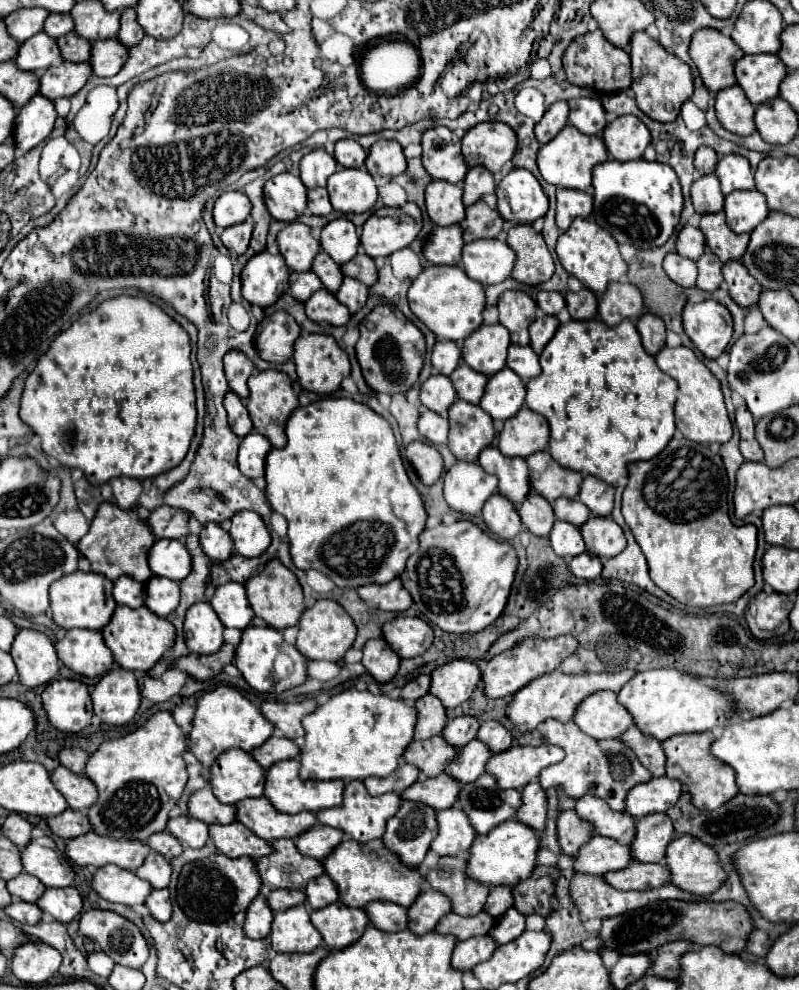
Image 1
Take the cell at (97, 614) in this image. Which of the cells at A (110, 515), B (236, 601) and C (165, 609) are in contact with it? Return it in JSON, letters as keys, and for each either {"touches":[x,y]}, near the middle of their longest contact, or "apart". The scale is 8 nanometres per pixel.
{"A":{"touches":[102,575]},"B":"apart","C":"apart"}

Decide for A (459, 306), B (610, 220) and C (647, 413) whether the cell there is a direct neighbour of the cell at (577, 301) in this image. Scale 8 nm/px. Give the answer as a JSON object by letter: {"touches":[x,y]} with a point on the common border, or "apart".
{"A":"apart","B":"apart","C":{"touches":[584,319]}}

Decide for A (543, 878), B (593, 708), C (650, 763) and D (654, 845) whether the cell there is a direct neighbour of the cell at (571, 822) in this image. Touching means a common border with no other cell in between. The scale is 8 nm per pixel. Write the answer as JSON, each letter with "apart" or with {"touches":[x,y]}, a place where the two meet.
{"A":"apart","B":"apart","C":"apart","D":"apart"}

